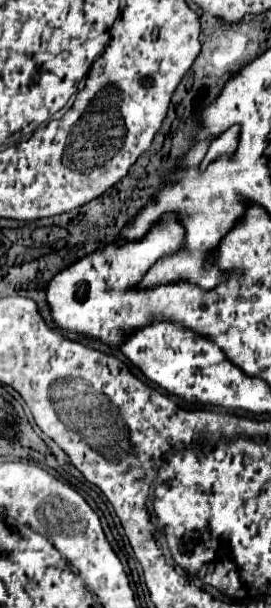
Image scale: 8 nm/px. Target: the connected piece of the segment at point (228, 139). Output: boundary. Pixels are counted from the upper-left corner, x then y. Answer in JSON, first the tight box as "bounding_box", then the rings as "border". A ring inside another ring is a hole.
{"bounding_box":[201,125,237,169],"border":[[[237,125],[235,127],[231,127],[227,133],[223,133],[221,137],[217,137],[213,143],[211,143],[211,147],[209,147],[209,153],[207,153],[207,157],[205,157],[205,161],[201,163],[201,169],[205,167],[205,165],[209,165],[213,159],[217,159],[217,157],[221,157],[221,155],[225,155],[225,153],[233,153],[233,149],[235,149],[235,139],[237,139]]]}

